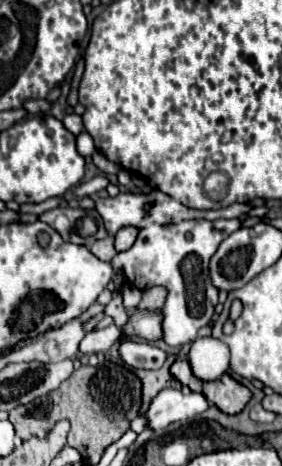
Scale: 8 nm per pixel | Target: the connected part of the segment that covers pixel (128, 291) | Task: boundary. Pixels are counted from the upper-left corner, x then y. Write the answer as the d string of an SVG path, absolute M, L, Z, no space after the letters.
M128 286L123 291L122 296L124 306L128 309L133 309L139 304L142 292L132 286Z

